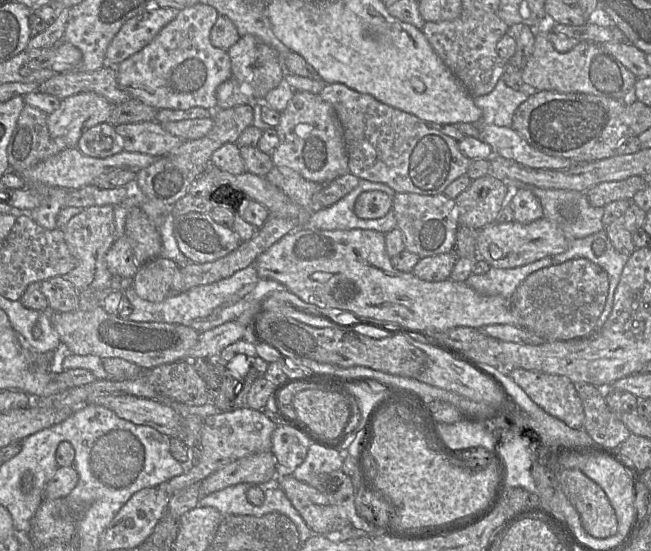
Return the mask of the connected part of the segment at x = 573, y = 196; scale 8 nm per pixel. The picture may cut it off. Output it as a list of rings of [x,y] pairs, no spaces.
[[[529,188],[541,203],[543,217],[558,225],[569,240],[605,231],[603,207],[591,206],[586,192]]]

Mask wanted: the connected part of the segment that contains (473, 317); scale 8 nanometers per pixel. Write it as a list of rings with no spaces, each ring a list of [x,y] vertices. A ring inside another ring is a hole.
[[[320,230],[288,233],[255,260],[258,276],[280,282],[303,301],[340,309],[388,324],[438,332],[455,327],[517,325],[510,300],[482,295],[465,282],[428,282],[396,270],[386,251],[385,234],[375,230]]]

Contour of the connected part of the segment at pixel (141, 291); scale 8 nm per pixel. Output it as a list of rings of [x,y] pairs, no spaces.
[[[159,256],[140,267],[132,279],[137,295],[149,302],[161,302],[173,293],[172,282],[180,267],[170,259]]]

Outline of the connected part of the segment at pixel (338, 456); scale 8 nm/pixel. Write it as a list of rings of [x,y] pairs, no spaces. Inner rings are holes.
[[[311,443],[305,460],[291,474],[299,481],[310,484],[320,474],[340,470],[344,454],[339,450]]]

